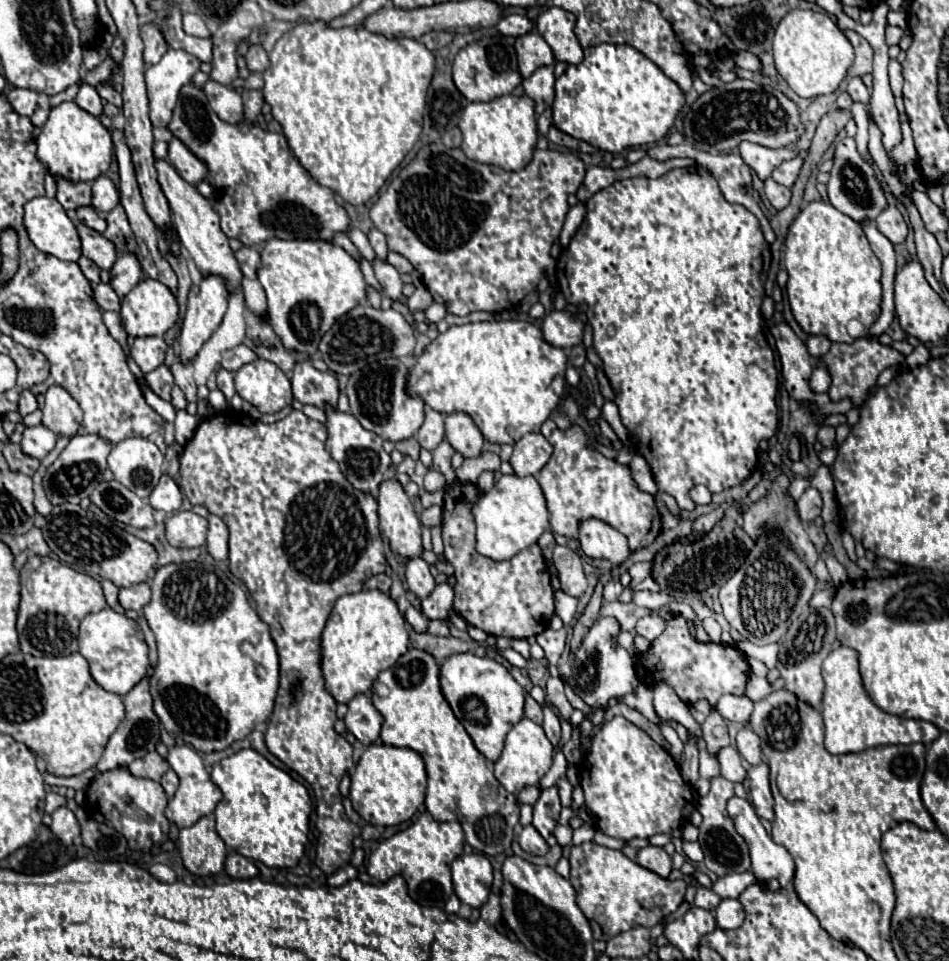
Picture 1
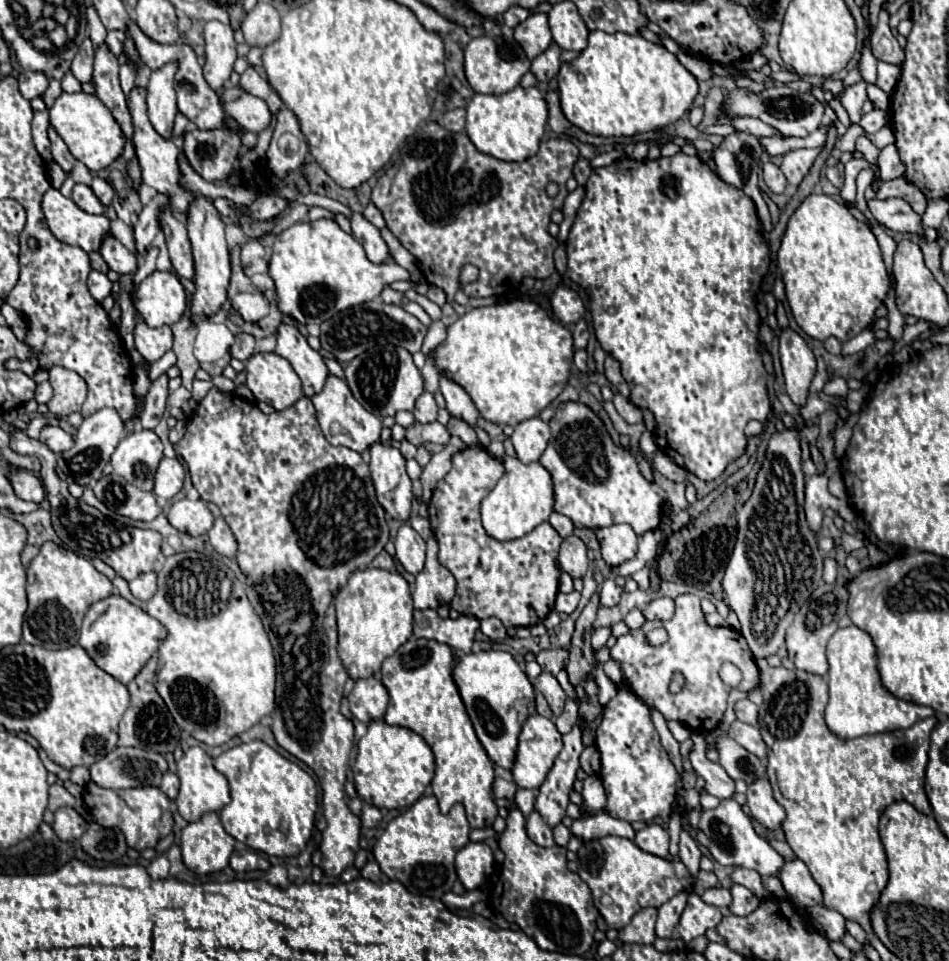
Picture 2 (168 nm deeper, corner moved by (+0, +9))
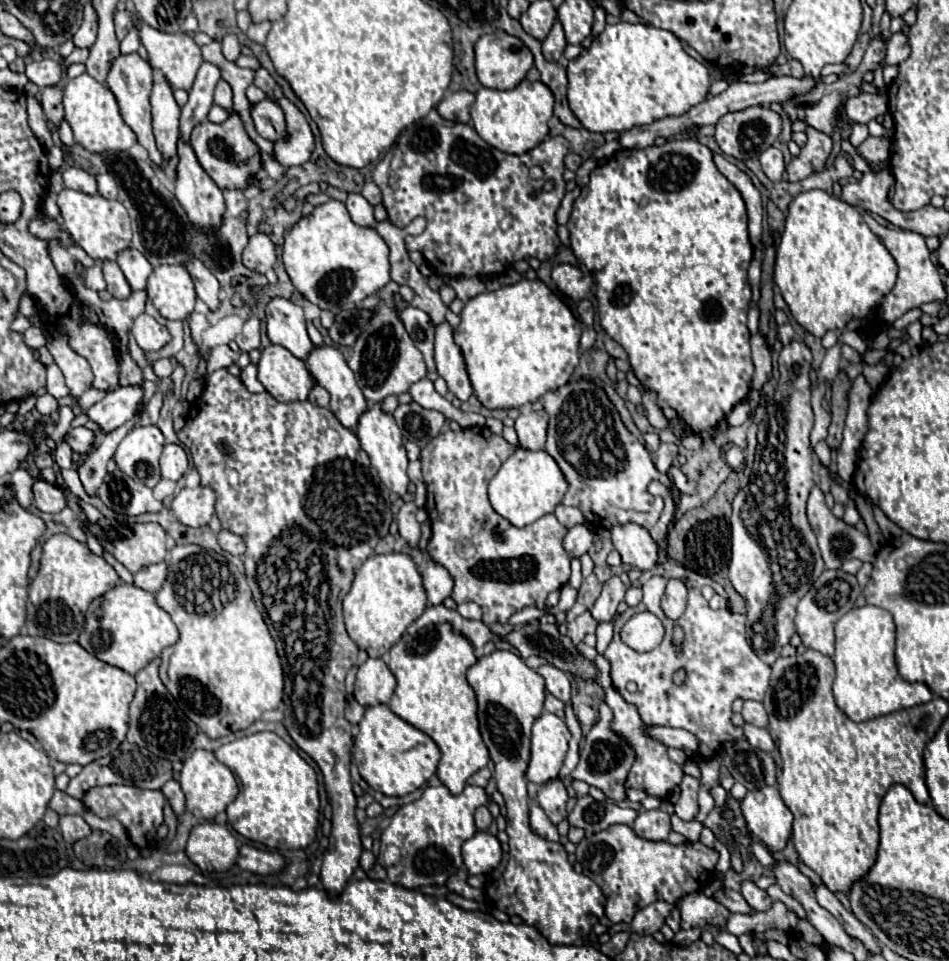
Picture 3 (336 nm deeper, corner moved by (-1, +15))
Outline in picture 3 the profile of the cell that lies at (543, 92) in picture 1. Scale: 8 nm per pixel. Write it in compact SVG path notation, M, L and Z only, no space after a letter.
M556 20L550 34L546 36L546 40L542 42L542 54L548 62L558 62L558 58L562 56L566 48L566 38L564 38L564 30L562 24Z

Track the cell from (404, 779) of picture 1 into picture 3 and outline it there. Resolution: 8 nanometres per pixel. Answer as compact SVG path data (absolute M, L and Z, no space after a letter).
M378 704L366 708L360 722L360 732L354 738L354 760L360 776L372 790L382 792L384 796L406 796L422 788L436 772L440 750L436 742L422 730L392 714L388 706Z

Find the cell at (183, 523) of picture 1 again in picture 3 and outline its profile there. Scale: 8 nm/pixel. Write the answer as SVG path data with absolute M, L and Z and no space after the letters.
M193 466L187 471L185 478L188 478L188 484L185 484L182 492L172 500L170 510L186 526L206 526L214 514L216 494L201 485L200 475Z

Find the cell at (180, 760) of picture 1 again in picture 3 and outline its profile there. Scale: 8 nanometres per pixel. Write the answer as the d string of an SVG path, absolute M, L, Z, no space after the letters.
M196 750L190 758L184 760L184 766L180 772L180 786L186 796L186 810L192 812L196 818L204 818L204 820L212 820L218 812L226 810L226 806L238 794L238 784L230 768L218 762L216 756L208 750Z

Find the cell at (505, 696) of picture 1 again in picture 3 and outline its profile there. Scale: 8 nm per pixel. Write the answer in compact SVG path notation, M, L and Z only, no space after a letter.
M494 650L488 656L482 656L472 664L466 672L466 680L476 692L478 700L478 720L480 720L480 734L484 738L486 748L490 750L490 758L494 760L494 780L498 786L498 792L506 800L506 834L510 844L510 864L504 872L504 882L508 886L508 896L512 900L512 910L530 926L538 928L538 932L550 942L550 944L576 944L578 940L584 940L592 926L598 922L598 918L604 914L604 894L600 888L584 874L574 872L574 868L568 862L568 854L560 842L550 842L540 836L536 836L528 826L528 792L526 792L526 766L528 766L528 752L530 752L530 728L534 720L542 714L544 704L544 678L528 668L520 656L516 656L510 650Z

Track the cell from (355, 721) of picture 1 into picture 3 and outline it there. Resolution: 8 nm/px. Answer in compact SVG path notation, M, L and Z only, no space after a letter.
M368 658L356 674L354 698L362 706L388 704L396 688L396 678L380 658Z

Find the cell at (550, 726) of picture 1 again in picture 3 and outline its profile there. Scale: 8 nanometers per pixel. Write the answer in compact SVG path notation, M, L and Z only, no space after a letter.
M550 664L540 666L536 672L546 680L546 690L552 696L556 696L562 702L568 702L570 700L570 680L568 680L566 672L562 672L560 668L550 666Z

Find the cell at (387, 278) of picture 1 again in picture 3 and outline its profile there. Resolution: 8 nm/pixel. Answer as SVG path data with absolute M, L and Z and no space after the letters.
M348 194L346 208L348 208L350 218L352 218L354 224L364 226L364 228L376 228L374 210L372 210L372 206L360 194Z

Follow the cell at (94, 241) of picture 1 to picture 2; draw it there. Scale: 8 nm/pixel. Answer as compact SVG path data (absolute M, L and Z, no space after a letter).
M107 236L101 246L101 256L107 266L117 274L133 274L137 270L137 256L135 252L127 250L117 238Z

